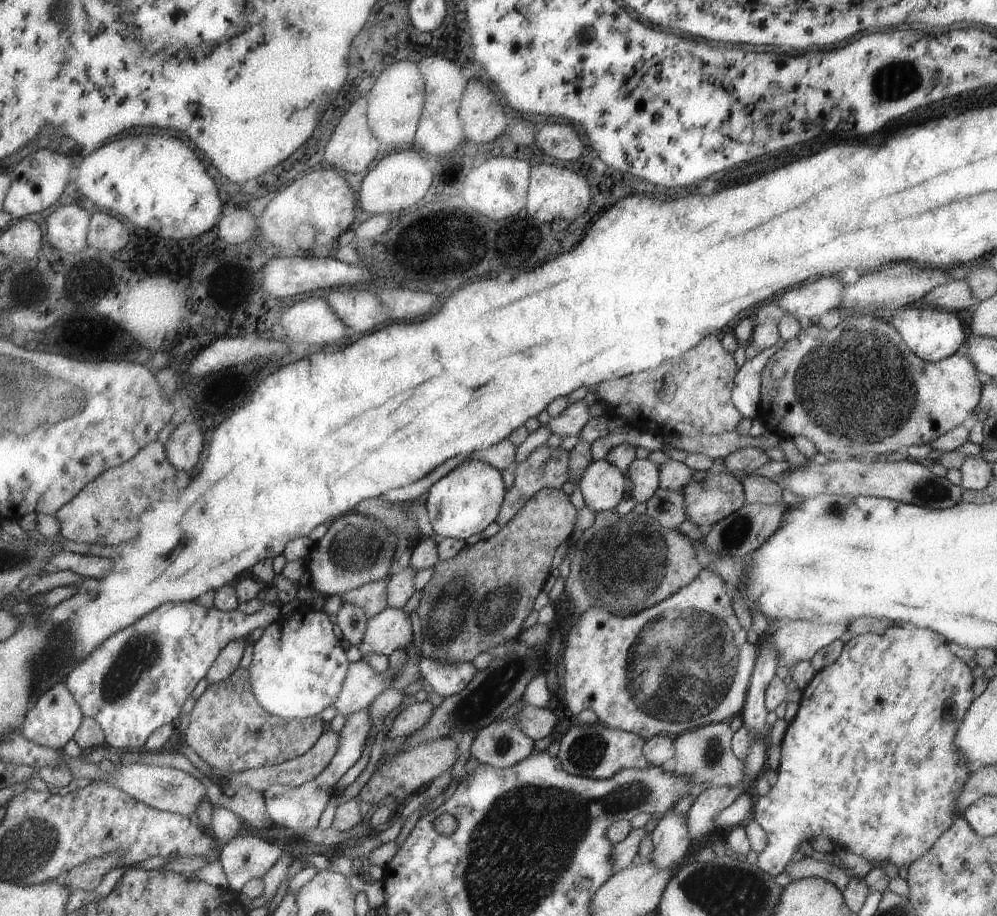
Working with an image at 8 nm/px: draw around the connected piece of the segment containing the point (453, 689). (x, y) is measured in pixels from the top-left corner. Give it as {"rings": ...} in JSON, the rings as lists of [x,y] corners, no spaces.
{"rings":[[[420,657],[420,678],[429,684],[433,691],[442,697],[457,694],[469,684],[475,676],[476,669],[470,662],[441,664],[433,658]]]}

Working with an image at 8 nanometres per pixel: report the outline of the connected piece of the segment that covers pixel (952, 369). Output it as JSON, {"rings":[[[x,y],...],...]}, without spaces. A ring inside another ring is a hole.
{"rings":[[[846,313],[843,314],[839,323],[831,330],[811,324],[807,328],[801,329],[793,339],[784,342],[783,347],[775,352],[774,357],[767,362],[765,368],[761,371],[759,406],[763,412],[771,411],[772,418],[763,420],[764,426],[767,429],[789,439],[793,439],[794,436],[805,436],[805,438],[814,443],[817,453],[826,456],[828,461],[858,458],[869,451],[873,452],[873,454],[889,454],[897,450],[904,451],[911,445],[929,444],[933,439],[941,436],[941,434],[962,424],[967,424],[981,396],[981,383],[977,380],[976,371],[973,362],[969,360],[969,356],[966,356],[963,352],[955,353],[944,360],[935,362],[921,360],[907,348],[899,333],[889,322],[885,322],[880,318],[874,318],[871,314],[857,315]],[[777,359],[785,361],[785,374],[782,379],[774,380],[769,376],[769,370],[772,363]]]}

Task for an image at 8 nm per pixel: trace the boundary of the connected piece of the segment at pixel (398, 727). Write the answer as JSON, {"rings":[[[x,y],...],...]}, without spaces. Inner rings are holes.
{"rings":[[[427,701],[407,705],[393,718],[391,726],[387,728],[386,738],[409,737],[414,731],[421,730],[421,726],[427,722],[435,709]]]}

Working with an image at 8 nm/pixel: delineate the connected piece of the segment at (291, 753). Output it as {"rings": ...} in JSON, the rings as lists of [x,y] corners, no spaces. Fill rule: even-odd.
{"rings":[[[238,667],[225,680],[208,684],[197,698],[183,742],[211,769],[233,774],[301,757],[324,732],[323,722],[319,715],[285,720],[266,713],[251,692],[247,670]]]}

